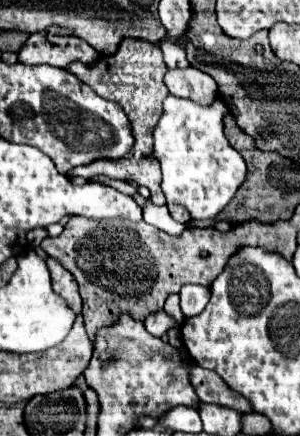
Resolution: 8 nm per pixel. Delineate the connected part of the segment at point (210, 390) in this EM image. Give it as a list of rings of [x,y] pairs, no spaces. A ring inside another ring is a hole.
[[[187,362],[187,368],[191,370],[191,384],[201,402],[229,406],[239,412],[255,412],[253,406],[249,404],[249,400],[245,400],[237,392],[231,392],[231,388],[215,372],[203,370],[195,362]]]

